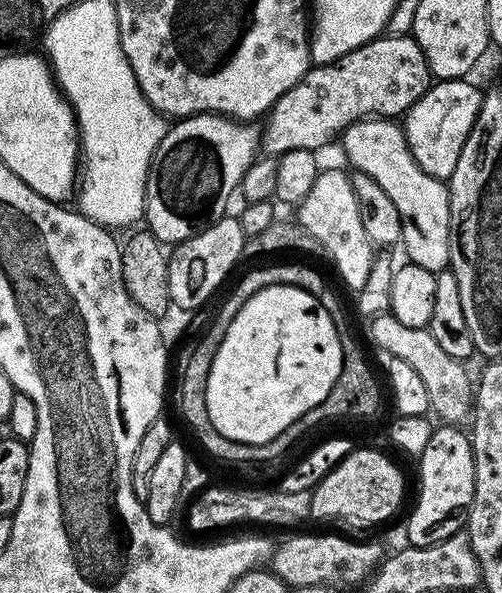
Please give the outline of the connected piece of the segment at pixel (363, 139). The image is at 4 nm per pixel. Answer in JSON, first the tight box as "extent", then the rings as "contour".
{"extent":[341,116,451,271],"contour":[[[372,116],[354,122],[341,136],[343,150],[354,169],[360,174],[373,176],[393,200],[401,216],[401,247],[410,262],[426,270],[441,271],[451,264],[451,217],[447,182],[429,176],[413,160],[407,138],[398,121]]]}

